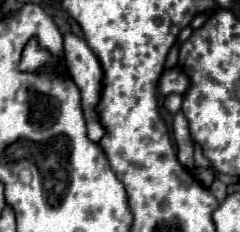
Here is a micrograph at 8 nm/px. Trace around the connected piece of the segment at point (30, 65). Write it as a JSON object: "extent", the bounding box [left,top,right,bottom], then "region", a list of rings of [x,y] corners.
{"extent":[19,39,59,71],"region":[[[31,39],[31,41],[25,45],[25,49],[23,49],[19,69],[21,69],[21,71],[37,71],[37,69],[43,67],[43,65],[55,65],[55,63],[59,63],[59,61],[53,59],[47,51],[41,51],[41,47],[37,47],[37,41]]]}

